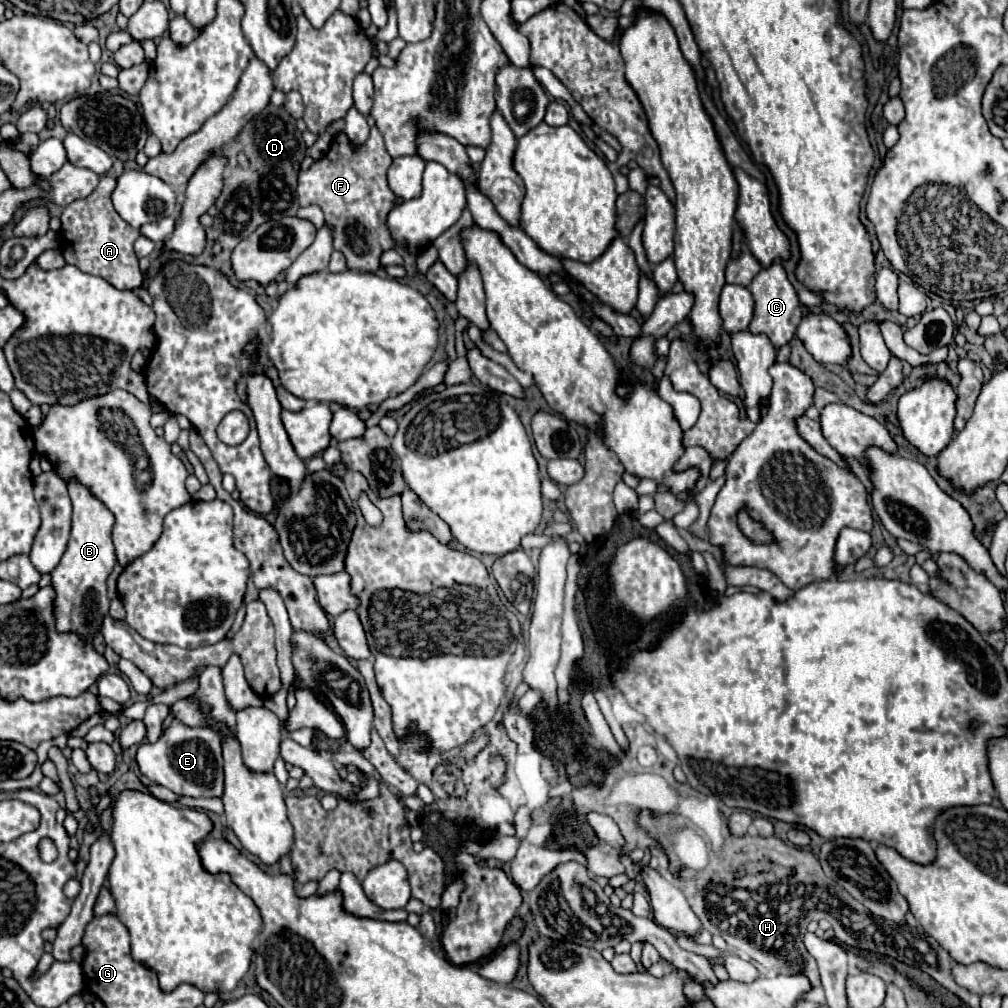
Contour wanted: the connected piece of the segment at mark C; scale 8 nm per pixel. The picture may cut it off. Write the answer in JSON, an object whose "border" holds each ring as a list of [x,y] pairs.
{"border":[[[774,260],[768,268],[762,268],[754,280],[750,282],[750,292],[754,296],[754,318],[750,322],[750,332],[762,332],[768,334],[768,338],[772,340],[772,344],[776,344],[776,348],[784,346],[786,342],[792,340],[796,326],[802,320],[802,310],[800,310],[800,302],[796,296],[794,286],[790,284],[780,260]]]}

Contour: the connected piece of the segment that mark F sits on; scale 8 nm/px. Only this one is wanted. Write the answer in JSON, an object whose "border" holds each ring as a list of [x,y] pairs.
{"border":[[[374,126],[370,138],[358,148],[350,144],[344,132],[338,132],[326,156],[298,176],[300,206],[316,204],[322,208],[324,224],[332,230],[334,250],[344,254],[348,268],[354,272],[376,272],[380,254],[396,246],[386,226],[386,216],[396,198],[386,182],[390,164],[392,156],[386,152],[382,134]]]}

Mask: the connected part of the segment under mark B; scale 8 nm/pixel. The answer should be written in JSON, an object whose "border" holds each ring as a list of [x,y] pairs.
{"border":[[[66,478],[66,486],[72,498],[74,514],[68,548],[60,564],[52,572],[52,586],[56,590],[56,628],[60,632],[80,632],[86,640],[92,640],[100,630],[100,620],[108,614],[110,606],[110,600],[106,596],[106,578],[116,564],[116,550],[112,542],[114,514],[76,478]]]}

